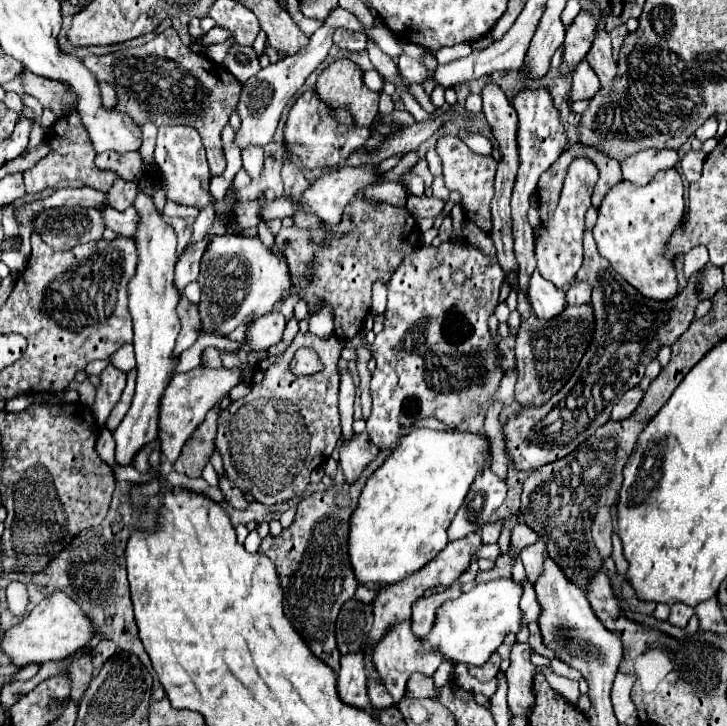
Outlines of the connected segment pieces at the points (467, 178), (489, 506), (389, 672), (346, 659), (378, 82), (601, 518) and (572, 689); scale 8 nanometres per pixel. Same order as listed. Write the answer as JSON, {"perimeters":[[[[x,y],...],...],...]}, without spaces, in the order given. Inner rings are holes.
{"perimeters":[[[[440,136],[436,140],[436,152],[444,164],[444,182],[448,190],[458,190],[462,194],[462,208],[464,214],[474,220],[484,232],[490,232],[490,200],[494,196],[494,174],[496,174],[496,160],[492,156],[482,156],[472,152],[458,136]]],[[[486,468],[484,474],[472,484],[462,508],[452,520],[448,528],[448,538],[460,540],[466,538],[470,532],[478,532],[480,526],[490,518],[490,514],[498,510],[504,496],[506,484],[498,476],[494,476],[490,468]]],[[[410,618],[410,622],[400,622],[400,626],[392,626],[392,630],[388,630],[388,634],[384,634],[384,638],[380,638],[380,642],[374,648],[376,668],[382,676],[386,690],[392,694],[394,704],[398,704],[400,698],[404,696],[406,680],[410,678],[412,672],[422,672],[426,676],[432,676],[444,660],[440,658],[440,654],[436,654],[436,650],[428,650],[428,654],[420,654],[420,642],[424,642],[424,638],[416,640],[416,634],[412,634],[412,618]]],[[[346,654],[340,660],[342,668],[338,672],[338,694],[340,698],[362,710],[370,710],[370,700],[366,694],[366,674],[364,674],[364,654]]],[[[376,70],[365,71],[363,74],[364,84],[375,92],[380,92],[383,85],[383,76]]],[[[600,508],[594,518],[594,524],[592,524],[592,538],[594,538],[596,550],[600,552],[602,558],[612,556],[612,540],[610,540],[612,532],[614,532],[614,520],[610,516],[610,510]]],[[[542,666],[542,672],[546,674],[548,684],[550,684],[556,692],[566,694],[568,700],[570,700],[572,704],[576,704],[576,700],[578,700],[578,682],[568,680],[568,678],[562,678],[562,676],[556,676],[550,666]]]]}

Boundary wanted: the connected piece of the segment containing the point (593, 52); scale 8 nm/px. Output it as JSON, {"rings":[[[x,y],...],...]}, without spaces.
{"rings":[[[598,30],[594,44],[590,48],[590,52],[586,54],[588,64],[594,68],[594,72],[598,74],[602,86],[612,84],[612,80],[616,78],[616,62],[612,58],[612,44],[610,44],[610,36],[608,32]]]}

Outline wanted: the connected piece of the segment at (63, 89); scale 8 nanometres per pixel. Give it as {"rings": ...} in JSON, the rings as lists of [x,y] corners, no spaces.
{"rings":[[[24,70],[24,90],[26,94],[34,96],[44,108],[52,110],[58,118],[76,108],[76,94],[72,94],[70,86],[44,76],[36,76],[28,70]]]}

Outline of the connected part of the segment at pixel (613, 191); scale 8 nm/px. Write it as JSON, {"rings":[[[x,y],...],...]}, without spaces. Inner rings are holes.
{"rings":[[[676,168],[664,170],[652,178],[646,186],[634,186],[632,182],[618,182],[608,190],[600,208],[598,222],[594,226],[594,240],[602,258],[632,284],[642,296],[664,300],[672,298],[678,290],[676,268],[672,258],[666,256],[668,238],[672,230],[680,226],[684,218],[684,184]]]}

